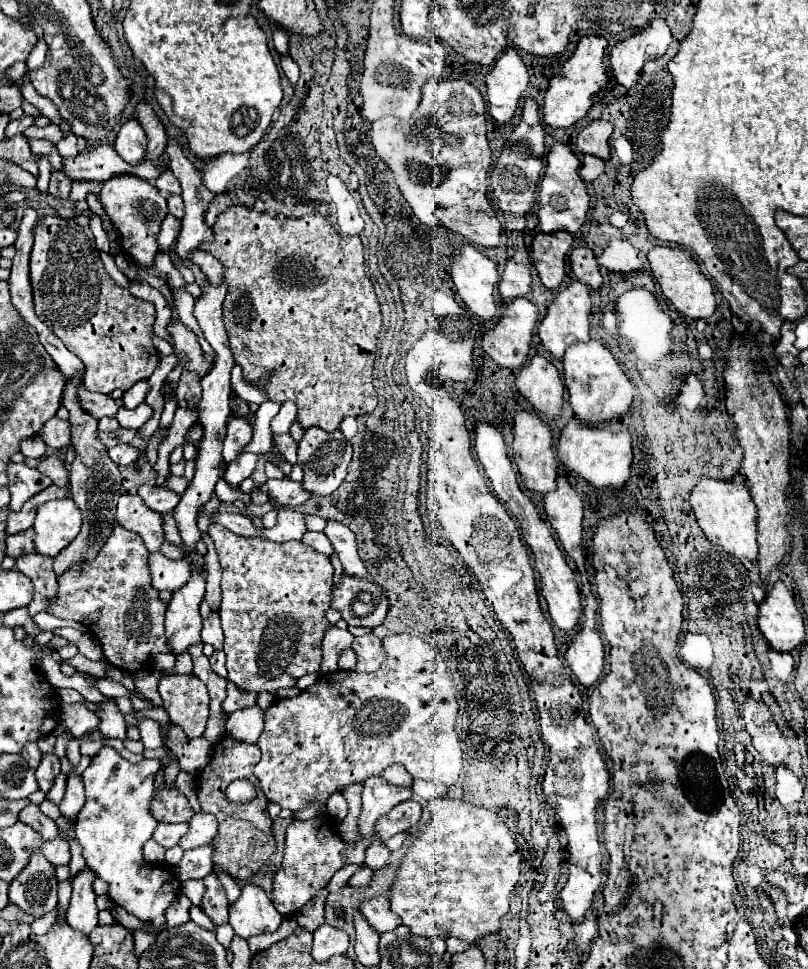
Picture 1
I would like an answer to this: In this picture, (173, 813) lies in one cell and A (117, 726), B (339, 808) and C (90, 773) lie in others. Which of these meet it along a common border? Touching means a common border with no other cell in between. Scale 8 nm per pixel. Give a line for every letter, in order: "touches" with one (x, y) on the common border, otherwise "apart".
A: apart
B: apart
C: touches (150, 808)

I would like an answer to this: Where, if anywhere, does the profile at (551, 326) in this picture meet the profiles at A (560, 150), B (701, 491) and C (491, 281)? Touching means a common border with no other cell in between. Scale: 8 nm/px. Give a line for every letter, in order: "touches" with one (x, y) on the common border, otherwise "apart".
A: apart
B: apart
C: apart

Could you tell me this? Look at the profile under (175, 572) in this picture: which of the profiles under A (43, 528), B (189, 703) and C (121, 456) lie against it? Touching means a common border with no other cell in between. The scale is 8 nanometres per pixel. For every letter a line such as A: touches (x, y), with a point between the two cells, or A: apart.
A: apart
B: apart
C: apart

